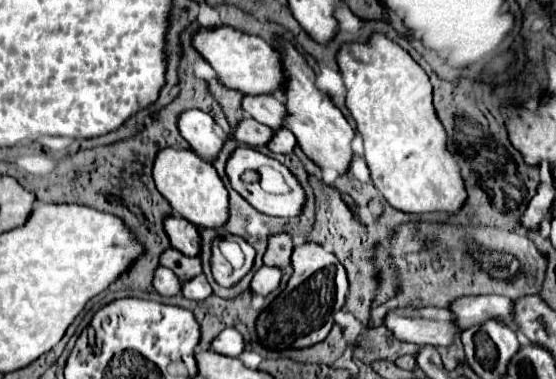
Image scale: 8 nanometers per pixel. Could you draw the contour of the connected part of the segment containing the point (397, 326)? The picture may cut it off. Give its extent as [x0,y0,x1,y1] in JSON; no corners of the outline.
[385,307,463,347]

